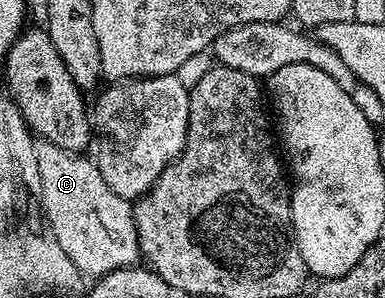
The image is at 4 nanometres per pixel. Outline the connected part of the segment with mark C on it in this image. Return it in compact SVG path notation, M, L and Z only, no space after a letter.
M43 141L35 146L44 215L49 229L70 261L85 277L108 275L123 267L133 266L141 258L132 216L133 204L118 197L118 193L106 185L106 177L102 177L91 158L87 159L87 154L67 151Z

